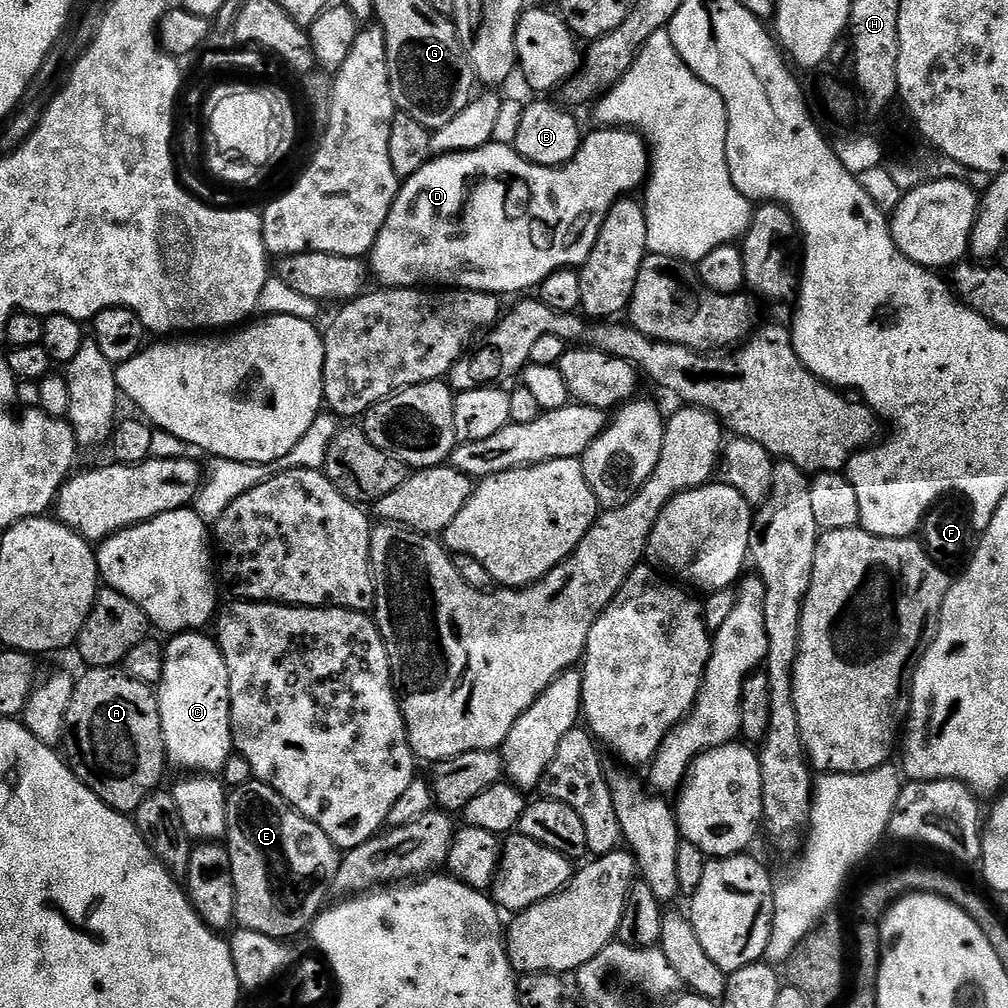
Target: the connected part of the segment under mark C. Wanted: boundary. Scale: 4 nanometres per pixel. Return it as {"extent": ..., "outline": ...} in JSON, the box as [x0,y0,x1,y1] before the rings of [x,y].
{"extent":[155,630,234,774],"outline":[[[200,630],[182,632],[171,637],[164,649],[164,669],[160,675],[160,682],[155,689],[156,701],[158,702],[158,714],[162,722],[162,738],[164,739],[164,750],[169,765],[181,768],[184,774],[220,774],[226,766],[226,762],[234,753],[232,747],[232,719],[230,718],[230,678],[226,674],[226,662],[220,653],[220,646],[211,635],[203,636],[205,633]]]}

